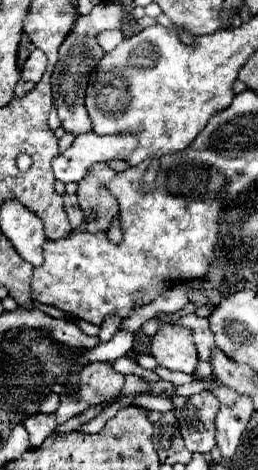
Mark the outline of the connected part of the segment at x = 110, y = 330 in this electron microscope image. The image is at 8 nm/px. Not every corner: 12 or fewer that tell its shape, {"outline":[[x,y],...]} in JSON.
{"outline":[[109,314],[103,320],[101,332],[97,334],[101,342],[117,332],[121,324],[119,314]]}

